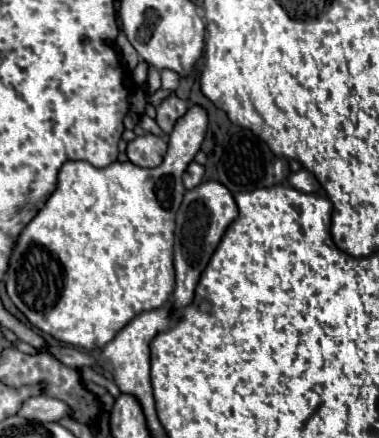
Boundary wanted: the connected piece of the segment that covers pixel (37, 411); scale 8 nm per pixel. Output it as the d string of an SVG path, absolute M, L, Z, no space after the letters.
M37 395L37 397L29 397L21 403L21 409L17 411L19 417L31 419L31 421L59 421L61 417L65 417L69 413L69 407L59 401L59 399L51 399L47 395Z

